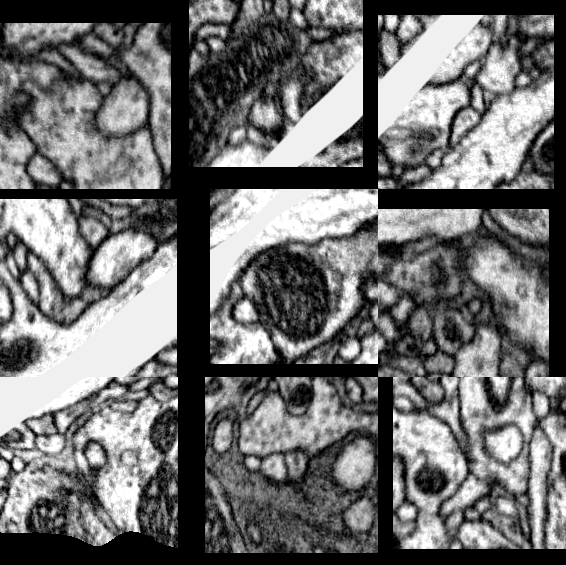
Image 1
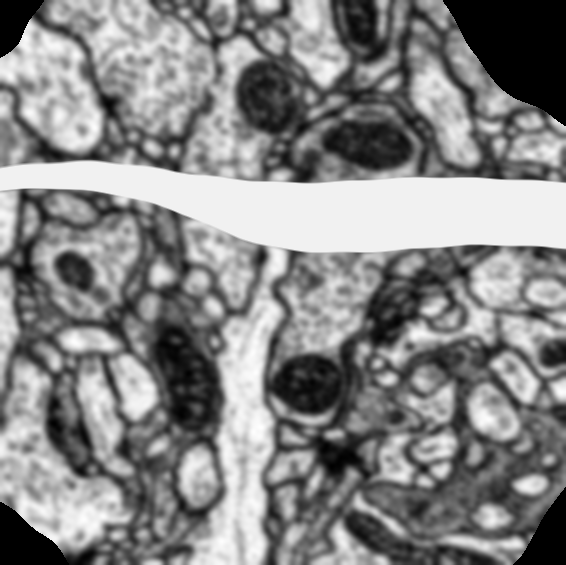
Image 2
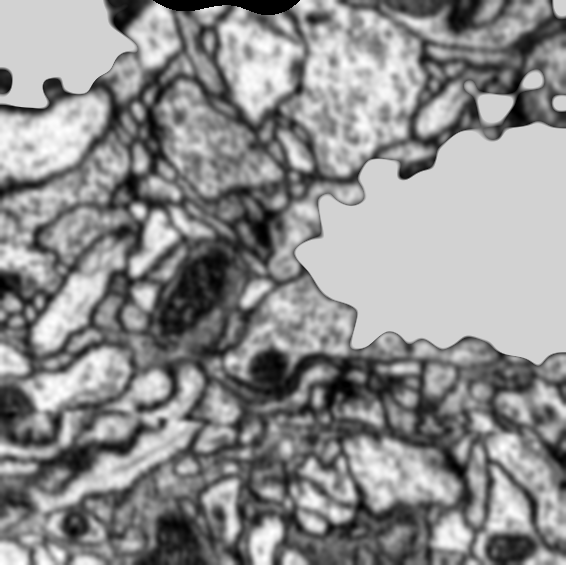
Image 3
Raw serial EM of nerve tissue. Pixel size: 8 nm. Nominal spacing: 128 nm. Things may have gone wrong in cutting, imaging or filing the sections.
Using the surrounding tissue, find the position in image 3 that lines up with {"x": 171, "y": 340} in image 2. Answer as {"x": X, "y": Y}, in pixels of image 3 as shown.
{"x": 221, "y": 247}

